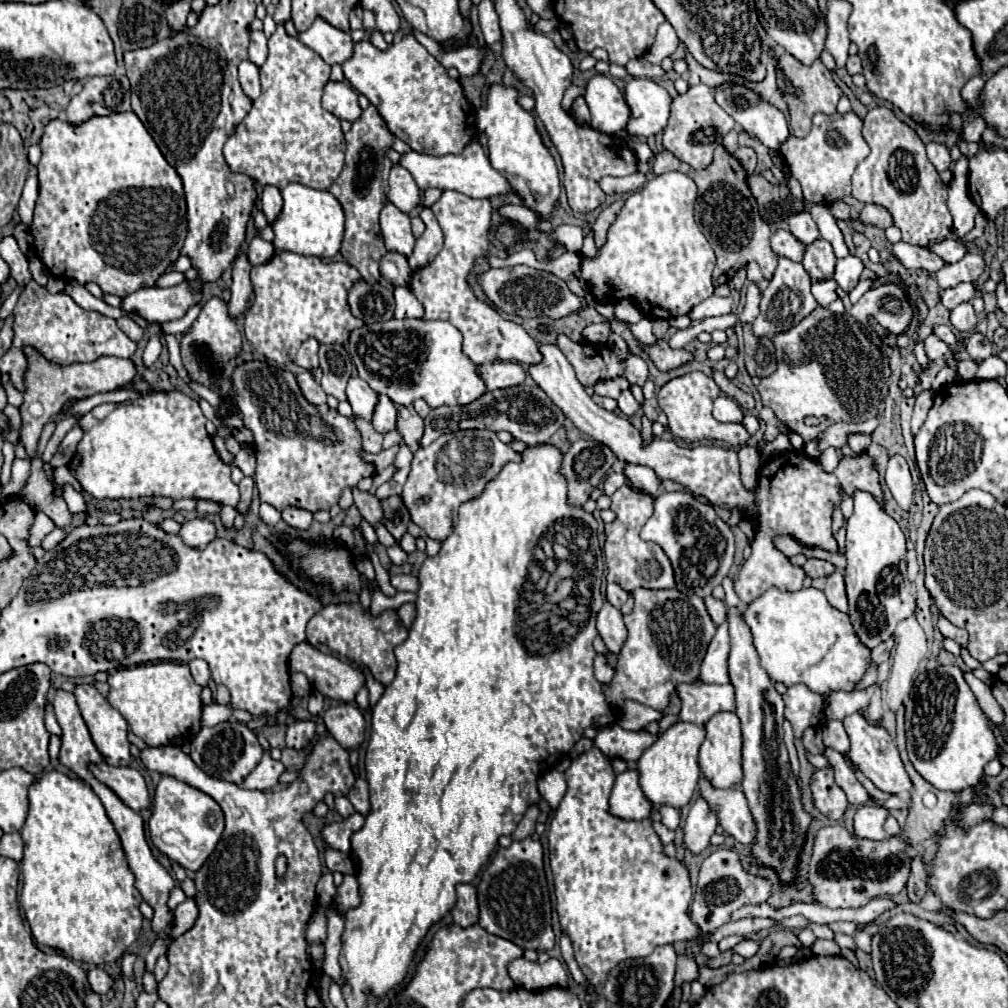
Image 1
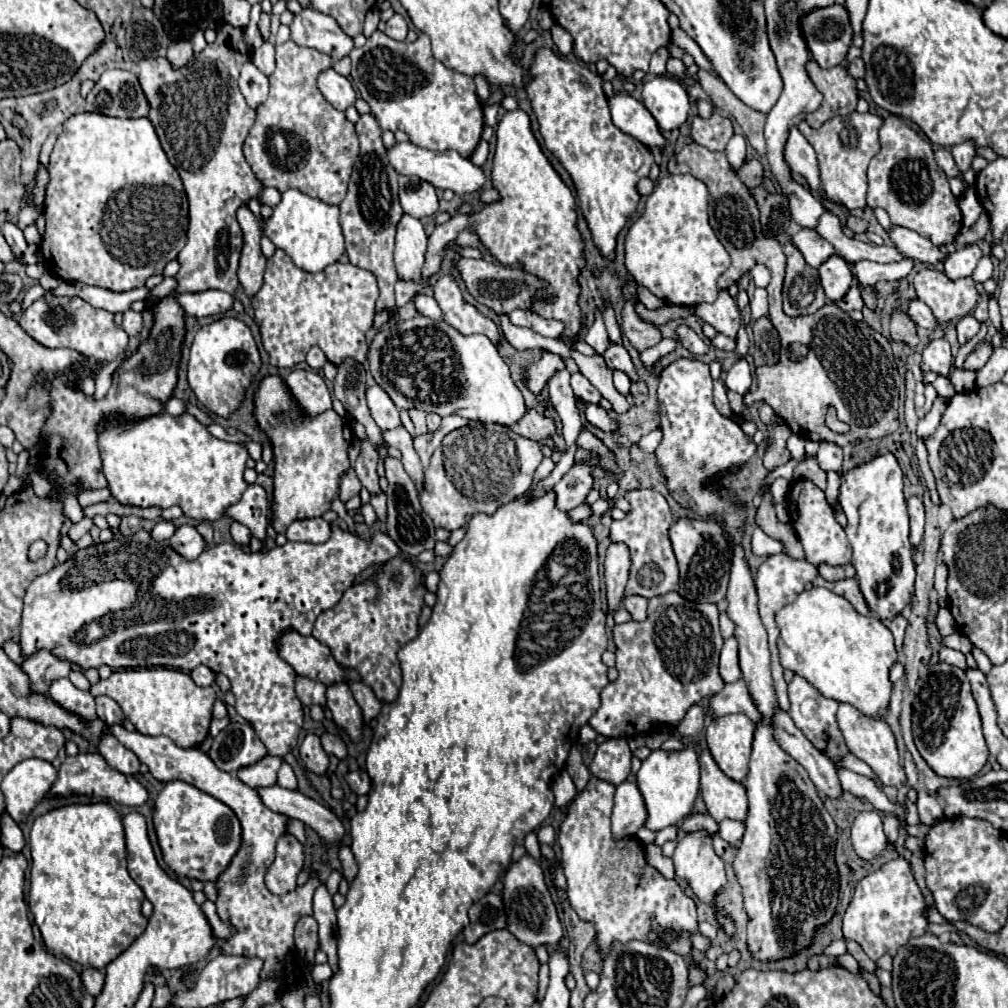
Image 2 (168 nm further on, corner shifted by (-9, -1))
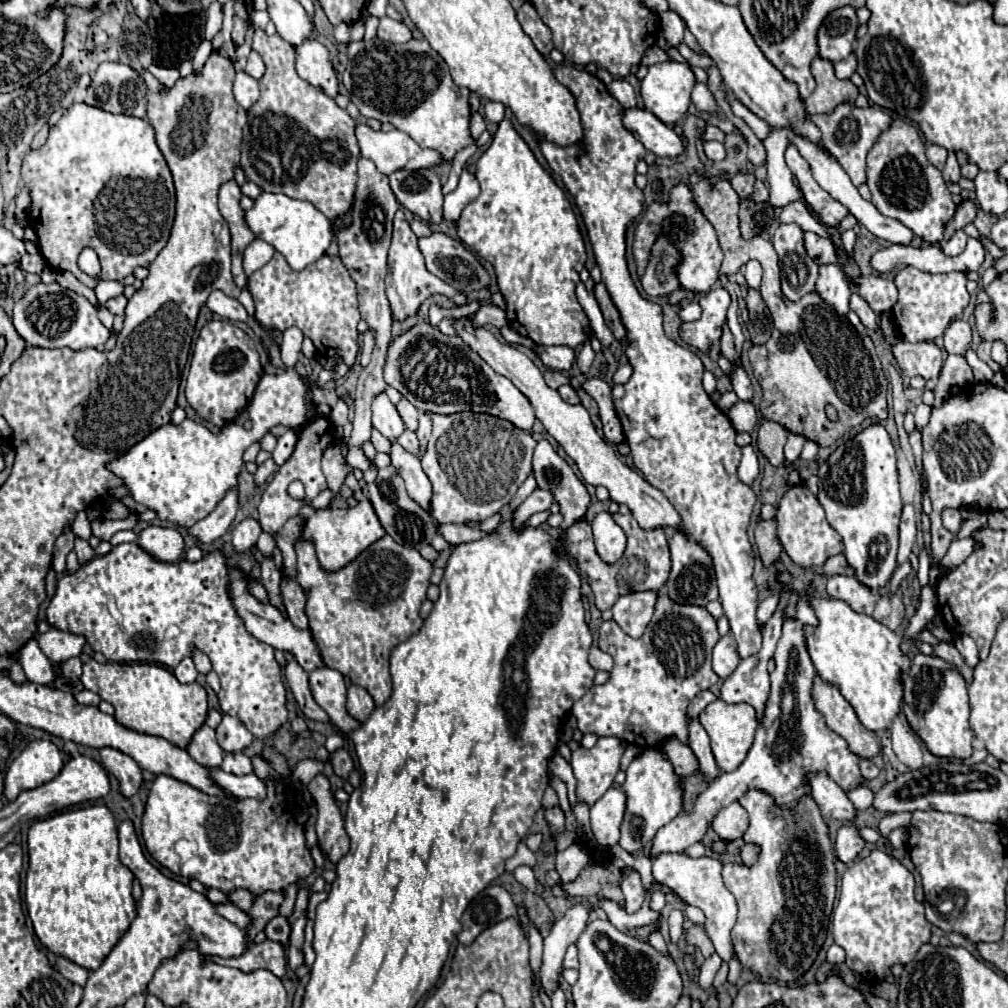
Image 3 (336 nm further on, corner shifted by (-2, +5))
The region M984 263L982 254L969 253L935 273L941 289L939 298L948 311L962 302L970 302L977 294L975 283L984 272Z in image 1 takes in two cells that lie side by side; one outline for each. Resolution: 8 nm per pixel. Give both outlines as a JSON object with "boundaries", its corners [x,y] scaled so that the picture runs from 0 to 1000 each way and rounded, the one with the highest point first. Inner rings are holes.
{"boundaries":[[[[958,252],[951,260],[946,260],[929,270],[934,289],[944,287],[953,281],[968,281],[976,270],[976,256],[974,252]]],[[[953,281],[951,284],[946,284],[944,287],[933,289],[933,297],[935,302],[940,306],[940,309],[948,306],[954,300],[962,300],[969,292],[967,281]]]]}

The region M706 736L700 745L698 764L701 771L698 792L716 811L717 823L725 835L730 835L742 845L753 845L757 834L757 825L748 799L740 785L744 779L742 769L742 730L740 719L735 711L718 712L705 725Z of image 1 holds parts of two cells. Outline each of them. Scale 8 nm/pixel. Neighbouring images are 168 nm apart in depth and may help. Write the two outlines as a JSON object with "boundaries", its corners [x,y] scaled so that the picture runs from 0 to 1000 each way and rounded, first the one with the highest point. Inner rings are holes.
{"boundaries":[[[[729,705],[712,706],[699,719],[700,730],[694,739],[692,758],[695,771],[708,783],[721,783],[734,780],[738,767],[736,763],[736,724],[734,713]]],[[[694,771],[692,786],[710,805],[711,816],[719,828],[727,829],[736,838],[747,838],[751,827],[750,813],[734,780],[708,783]]]]}

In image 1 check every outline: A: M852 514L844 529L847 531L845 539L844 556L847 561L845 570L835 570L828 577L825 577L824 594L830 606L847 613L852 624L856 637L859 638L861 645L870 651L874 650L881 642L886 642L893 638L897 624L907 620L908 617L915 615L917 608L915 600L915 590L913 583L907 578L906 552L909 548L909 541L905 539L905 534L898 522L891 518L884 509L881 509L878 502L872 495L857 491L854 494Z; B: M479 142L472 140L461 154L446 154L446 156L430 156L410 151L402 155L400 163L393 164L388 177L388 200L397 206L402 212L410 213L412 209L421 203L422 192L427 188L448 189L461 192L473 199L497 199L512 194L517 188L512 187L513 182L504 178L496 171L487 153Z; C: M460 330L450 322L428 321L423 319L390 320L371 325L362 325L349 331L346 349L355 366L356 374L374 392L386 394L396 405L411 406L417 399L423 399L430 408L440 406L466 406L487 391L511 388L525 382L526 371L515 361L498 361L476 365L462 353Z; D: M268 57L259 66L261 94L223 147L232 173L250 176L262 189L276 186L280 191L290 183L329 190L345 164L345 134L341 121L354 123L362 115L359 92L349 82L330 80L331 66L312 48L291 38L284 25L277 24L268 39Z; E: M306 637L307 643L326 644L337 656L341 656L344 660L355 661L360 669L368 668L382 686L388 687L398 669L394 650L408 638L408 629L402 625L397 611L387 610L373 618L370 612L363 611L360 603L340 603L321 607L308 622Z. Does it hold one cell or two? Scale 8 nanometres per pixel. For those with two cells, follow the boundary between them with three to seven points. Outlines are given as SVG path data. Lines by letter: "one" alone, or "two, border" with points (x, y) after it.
A: two, border (844, 571), (844, 588), (848, 605), (847, 612)
B: two, border (399, 165), (411, 175), (415, 184), (422, 191)
C: two, border (477, 365), (476, 373), (487, 390)
D: two, border (330, 80), (323, 87), (320, 102), (325, 109), (341, 120)
E: one

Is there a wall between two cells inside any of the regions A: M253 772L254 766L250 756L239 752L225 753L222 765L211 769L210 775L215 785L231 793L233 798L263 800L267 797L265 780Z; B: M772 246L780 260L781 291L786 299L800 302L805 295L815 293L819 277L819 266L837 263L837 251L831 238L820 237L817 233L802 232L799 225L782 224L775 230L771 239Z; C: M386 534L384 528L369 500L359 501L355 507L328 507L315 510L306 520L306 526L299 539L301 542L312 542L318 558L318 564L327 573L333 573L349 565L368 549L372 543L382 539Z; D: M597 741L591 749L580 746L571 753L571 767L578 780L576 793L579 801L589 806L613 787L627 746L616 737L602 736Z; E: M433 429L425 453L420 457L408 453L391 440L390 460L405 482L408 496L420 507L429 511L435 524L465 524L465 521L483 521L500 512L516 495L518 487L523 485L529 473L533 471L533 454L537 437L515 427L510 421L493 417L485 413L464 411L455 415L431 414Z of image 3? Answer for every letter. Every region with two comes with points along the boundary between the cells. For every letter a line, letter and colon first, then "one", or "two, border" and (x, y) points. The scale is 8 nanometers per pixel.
A: two, border (219, 768), (238, 775), (252, 773)
B: two, border (803, 232), (803, 247), (807, 254), (819, 265)
C: one
D: one
E: two, border (420, 457), (421, 469), (431, 486), (429, 510)

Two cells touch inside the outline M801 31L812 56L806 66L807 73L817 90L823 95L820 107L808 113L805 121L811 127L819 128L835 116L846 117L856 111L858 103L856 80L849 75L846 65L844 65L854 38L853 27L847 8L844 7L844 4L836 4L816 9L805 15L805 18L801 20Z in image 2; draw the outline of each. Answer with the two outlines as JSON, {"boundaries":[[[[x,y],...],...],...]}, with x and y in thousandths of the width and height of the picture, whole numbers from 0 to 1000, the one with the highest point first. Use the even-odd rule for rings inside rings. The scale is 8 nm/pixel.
{"boundaries":[[[[837,4],[810,9],[795,20],[806,59],[814,67],[837,64],[847,38],[842,12]]],[[[805,59],[800,68],[805,80],[816,94],[813,106],[800,115],[802,124],[813,127],[828,115],[839,116],[849,110],[851,88],[848,86],[849,79],[842,74],[839,64],[817,68]]]]}

